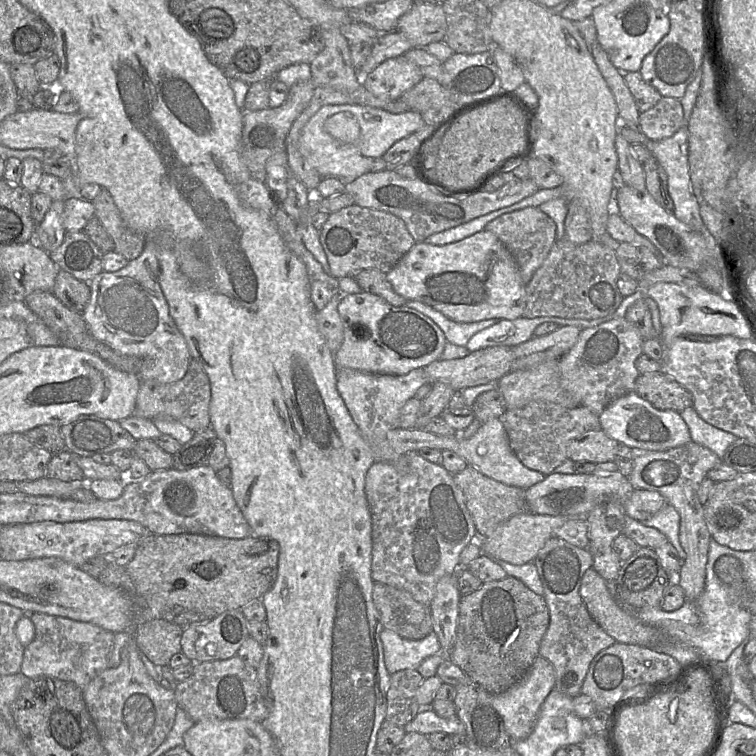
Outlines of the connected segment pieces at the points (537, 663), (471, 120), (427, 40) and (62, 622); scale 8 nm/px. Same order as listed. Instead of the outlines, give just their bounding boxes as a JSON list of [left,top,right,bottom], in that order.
[[491,655,556,742],[423,97,530,191],[396,3,447,48],[20,613,114,688]]

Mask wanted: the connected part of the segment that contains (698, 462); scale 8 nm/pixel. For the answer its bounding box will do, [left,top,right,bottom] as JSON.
[628,441,721,601]

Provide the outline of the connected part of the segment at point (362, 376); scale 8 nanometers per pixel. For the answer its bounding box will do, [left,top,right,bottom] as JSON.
[336,367,428,464]

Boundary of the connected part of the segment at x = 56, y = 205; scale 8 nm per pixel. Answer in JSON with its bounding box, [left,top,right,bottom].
[35,200,66,254]

